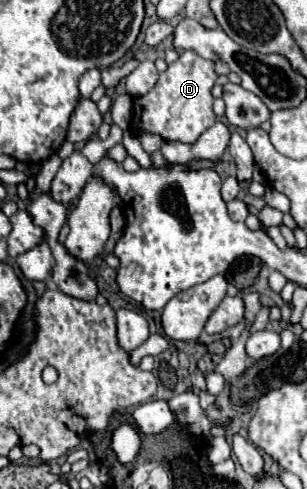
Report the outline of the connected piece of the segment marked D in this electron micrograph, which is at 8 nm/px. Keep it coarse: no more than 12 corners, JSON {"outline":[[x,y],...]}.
{"outline":[[186,50],[134,100],[132,132],[194,142],[216,122],[214,62]]}

